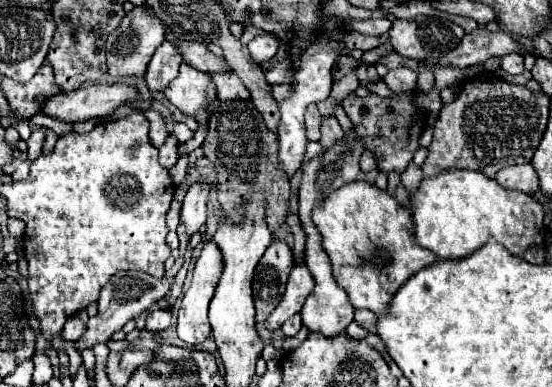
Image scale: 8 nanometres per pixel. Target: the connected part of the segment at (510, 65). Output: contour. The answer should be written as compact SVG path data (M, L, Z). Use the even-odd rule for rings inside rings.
M513 52L513 54L507 54L501 62L501 68L507 70L509 74L521 74L523 72L523 56Z

